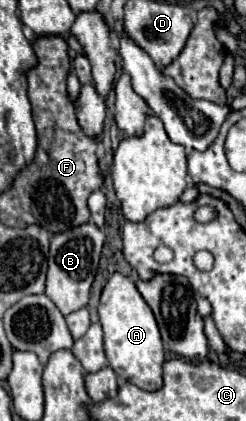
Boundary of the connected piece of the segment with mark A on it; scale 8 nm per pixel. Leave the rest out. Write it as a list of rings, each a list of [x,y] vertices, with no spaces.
[[[114,272],[100,296],[98,304],[100,324],[104,328],[104,352],[108,358],[108,366],[126,382],[136,384],[142,390],[158,390],[162,384],[162,362],[164,362],[164,348],[162,338],[158,332],[156,318],[152,310],[140,296],[132,278]]]

